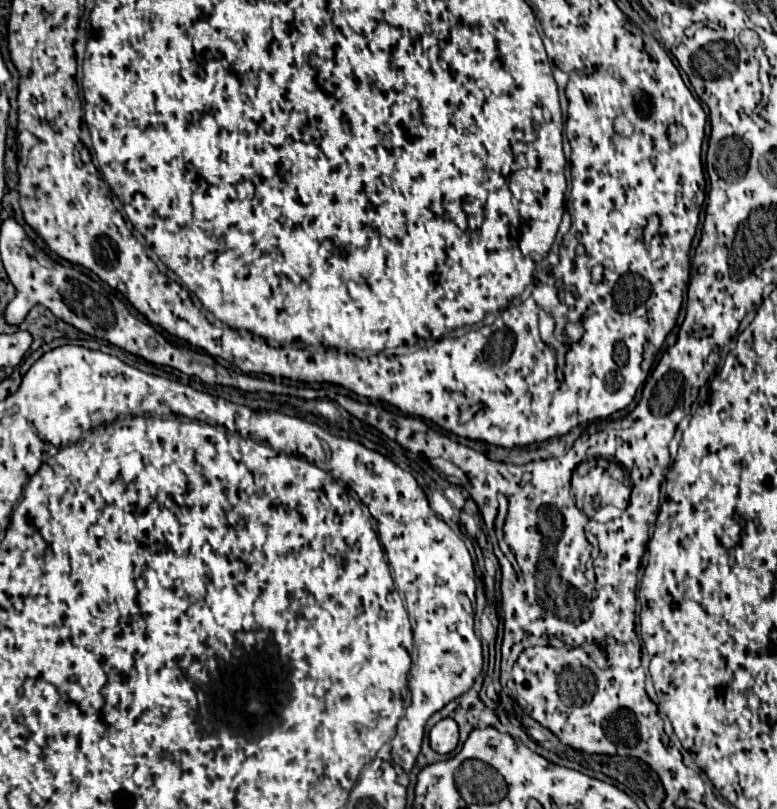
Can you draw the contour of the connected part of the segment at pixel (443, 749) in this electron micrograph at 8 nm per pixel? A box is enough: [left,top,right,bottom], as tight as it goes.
[429,718,459,754]

